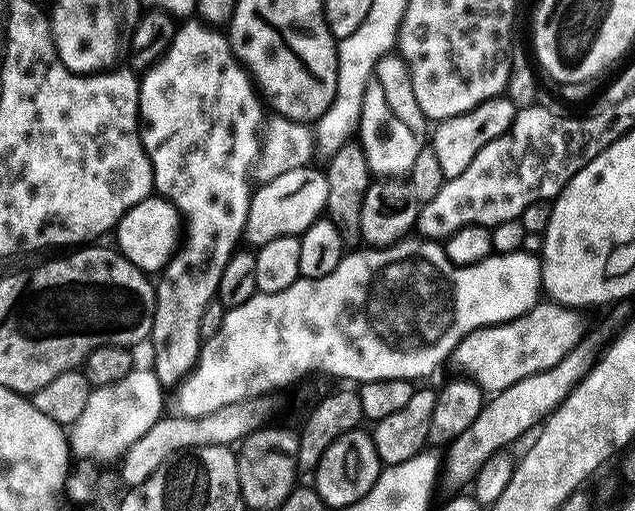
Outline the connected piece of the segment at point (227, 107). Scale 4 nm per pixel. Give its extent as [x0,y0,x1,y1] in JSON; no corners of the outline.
[138,21,264,388]

